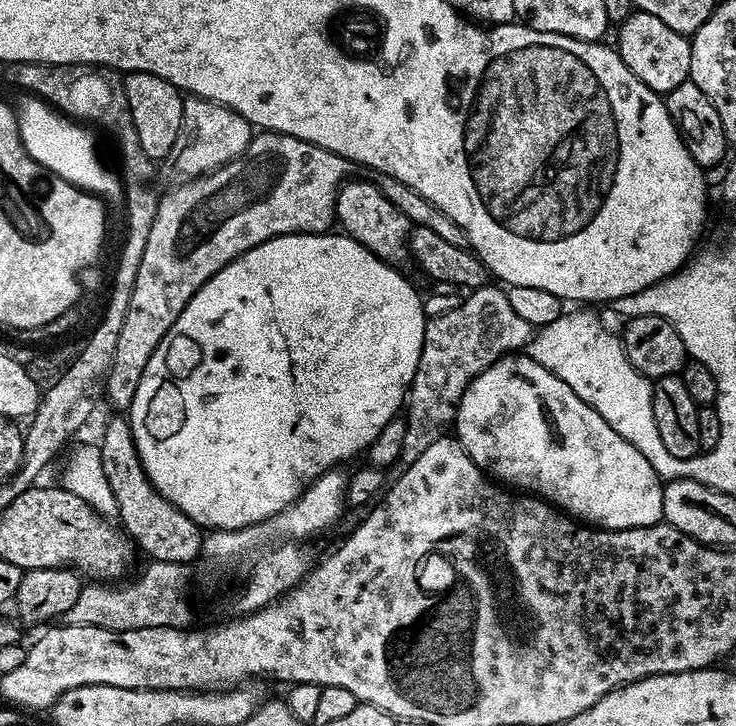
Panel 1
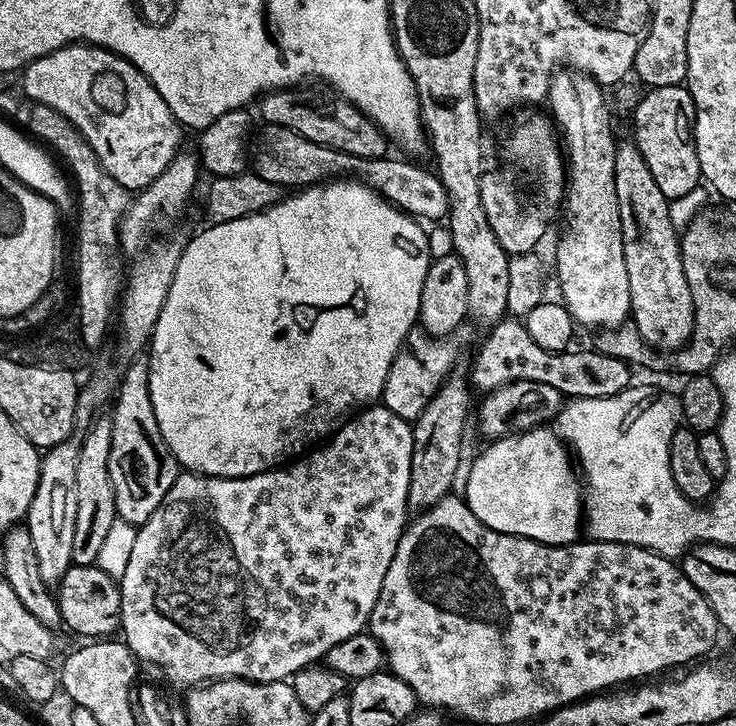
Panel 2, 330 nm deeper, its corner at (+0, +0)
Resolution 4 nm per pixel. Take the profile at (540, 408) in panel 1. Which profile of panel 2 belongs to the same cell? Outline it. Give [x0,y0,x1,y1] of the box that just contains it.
[462,426,584,544]

